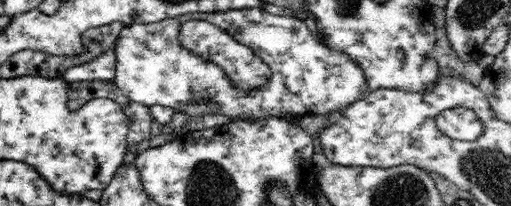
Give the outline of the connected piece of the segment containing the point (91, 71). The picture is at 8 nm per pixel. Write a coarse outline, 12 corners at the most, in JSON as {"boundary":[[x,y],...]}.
{"boundary":[[112,45],[97,59],[67,69],[68,85],[115,81],[118,59]]}

